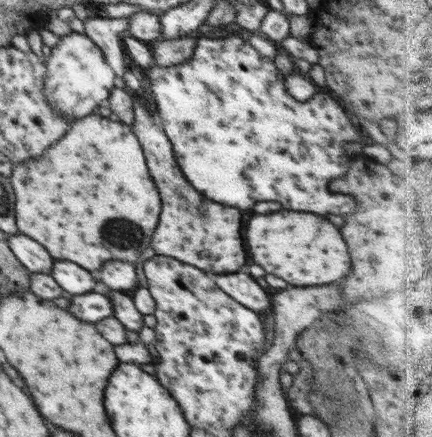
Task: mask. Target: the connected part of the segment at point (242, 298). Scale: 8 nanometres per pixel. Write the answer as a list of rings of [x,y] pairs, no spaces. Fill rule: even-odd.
[[[218,274],[214,281],[226,294],[253,312],[260,314],[271,308],[268,294],[248,274]]]

